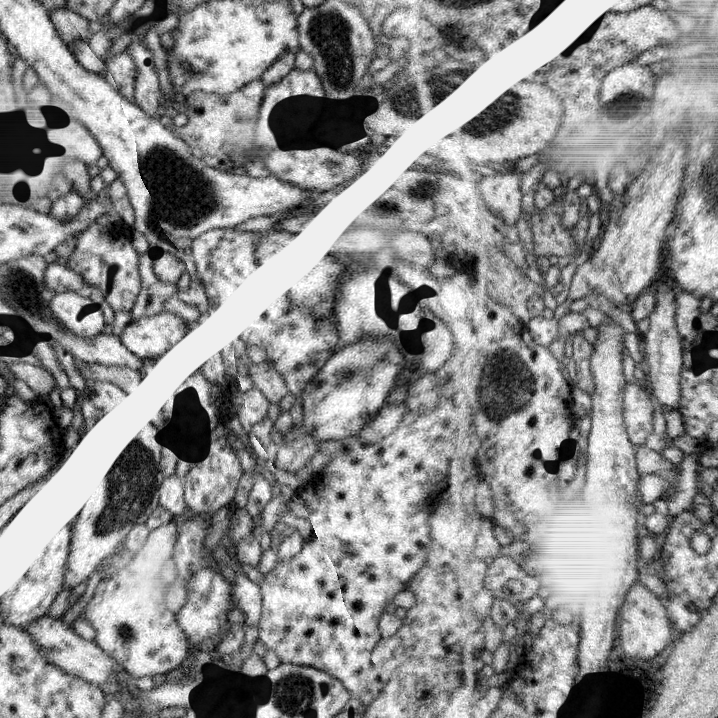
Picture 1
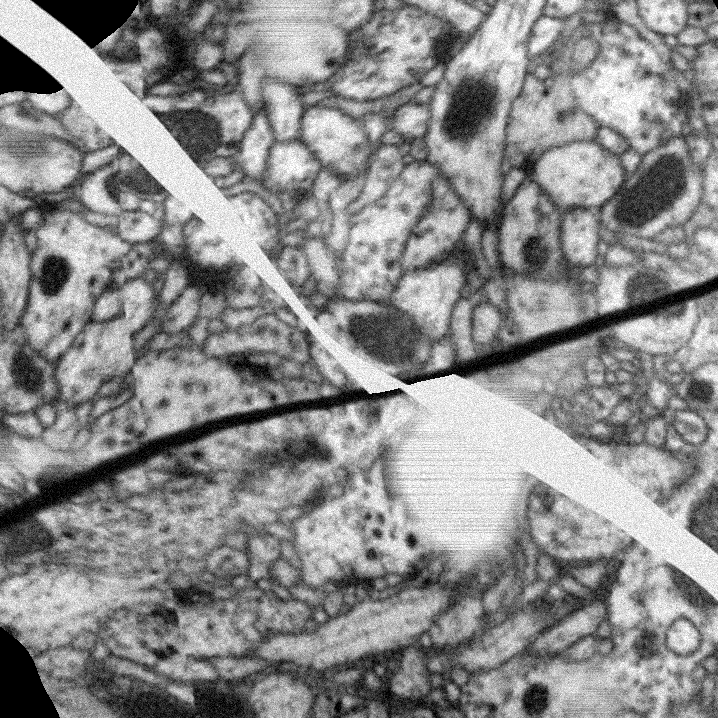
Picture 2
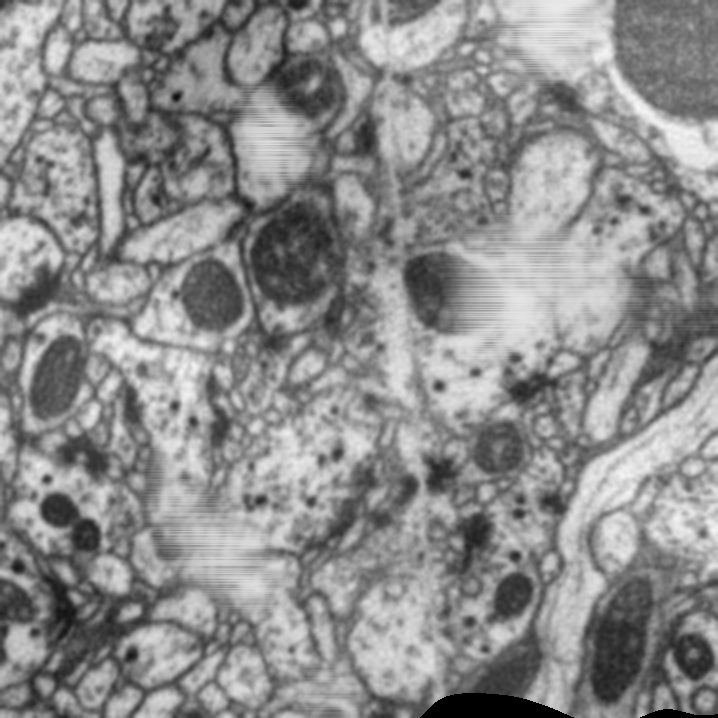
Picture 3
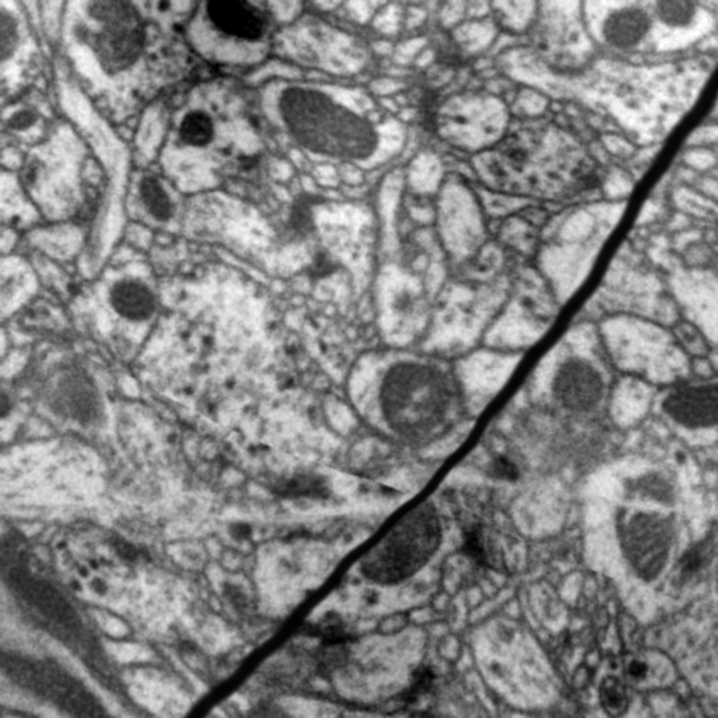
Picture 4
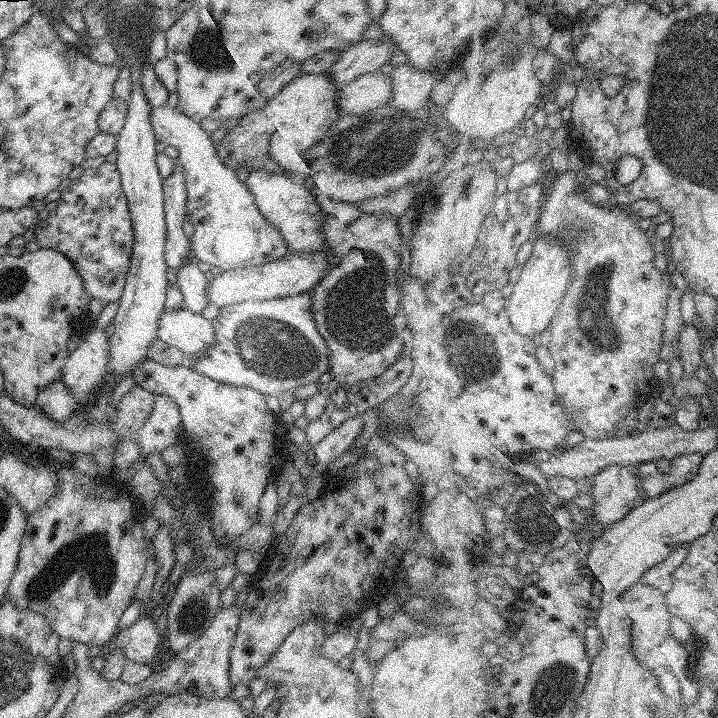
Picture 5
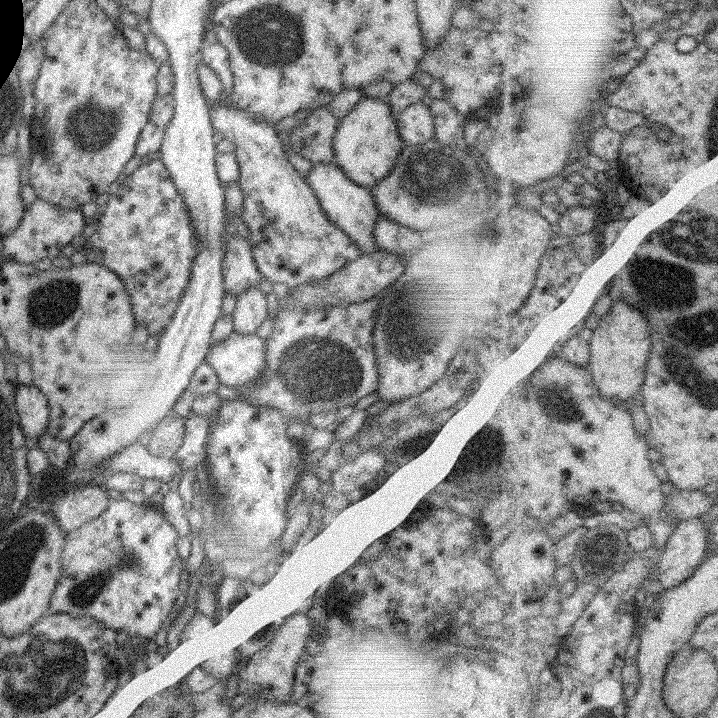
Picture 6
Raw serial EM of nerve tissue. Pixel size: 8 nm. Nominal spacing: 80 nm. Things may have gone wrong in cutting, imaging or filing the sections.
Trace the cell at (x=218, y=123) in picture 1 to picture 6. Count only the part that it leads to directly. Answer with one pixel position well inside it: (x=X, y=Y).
(x=313, y=140)

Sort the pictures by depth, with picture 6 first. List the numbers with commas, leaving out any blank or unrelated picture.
6, 5, 3, 4, 2, 1

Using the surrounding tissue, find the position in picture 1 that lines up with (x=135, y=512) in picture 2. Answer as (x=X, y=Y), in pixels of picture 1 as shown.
(x=397, y=633)

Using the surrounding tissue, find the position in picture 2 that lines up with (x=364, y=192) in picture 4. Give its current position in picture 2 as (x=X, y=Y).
(x=235, y=176)

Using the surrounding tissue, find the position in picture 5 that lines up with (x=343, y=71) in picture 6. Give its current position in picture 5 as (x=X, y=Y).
(x=273, y=56)

